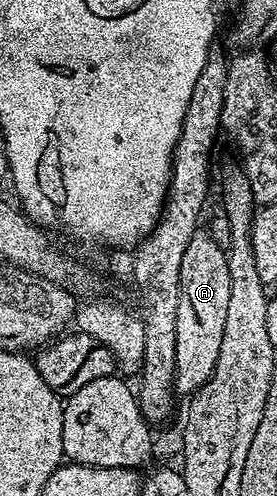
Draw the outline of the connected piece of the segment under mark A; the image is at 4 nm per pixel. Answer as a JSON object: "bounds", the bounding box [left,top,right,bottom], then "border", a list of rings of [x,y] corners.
{"bounds":[174,232,231,396],"border":[[[199,232],[191,240],[191,244],[187,244],[187,252],[183,255],[183,264],[180,265],[179,273],[179,308],[178,319],[176,321],[175,343],[174,387],[178,395],[185,394],[184,396],[192,396],[196,394],[199,388],[203,388],[203,384],[207,384],[211,380],[211,372],[215,372],[215,360],[219,360],[219,347],[223,345],[223,328],[227,324],[227,304],[231,297],[231,276],[227,272],[227,256],[225,252],[226,249],[220,247],[208,232]]]}

